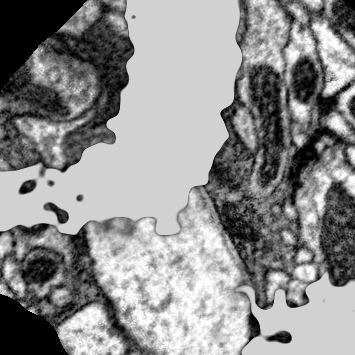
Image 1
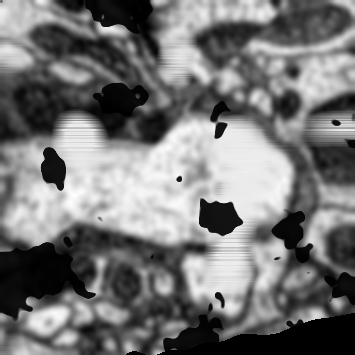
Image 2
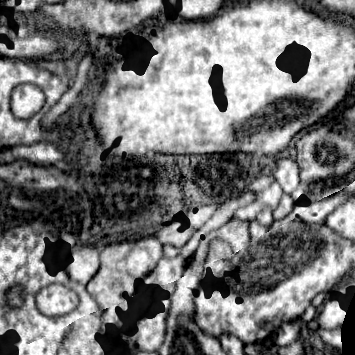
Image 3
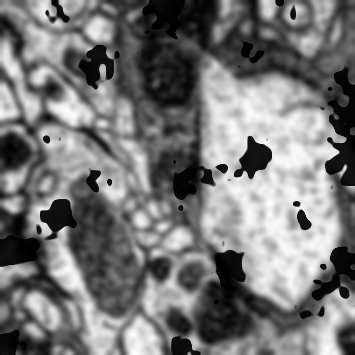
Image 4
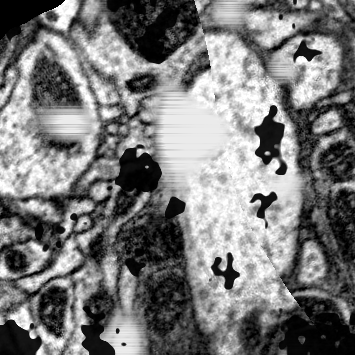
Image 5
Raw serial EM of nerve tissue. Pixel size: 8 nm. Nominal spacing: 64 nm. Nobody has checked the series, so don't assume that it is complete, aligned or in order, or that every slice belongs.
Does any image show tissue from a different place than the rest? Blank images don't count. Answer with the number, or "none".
none

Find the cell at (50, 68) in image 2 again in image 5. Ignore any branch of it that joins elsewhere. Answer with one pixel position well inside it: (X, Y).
(128, 279)

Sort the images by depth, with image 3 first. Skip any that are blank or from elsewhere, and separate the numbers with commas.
3, 4, 1, 2, 5

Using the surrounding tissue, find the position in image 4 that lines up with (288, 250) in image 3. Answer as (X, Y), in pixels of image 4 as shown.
(111, 269)

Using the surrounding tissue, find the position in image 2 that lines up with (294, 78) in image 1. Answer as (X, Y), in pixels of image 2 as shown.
(65, 7)

